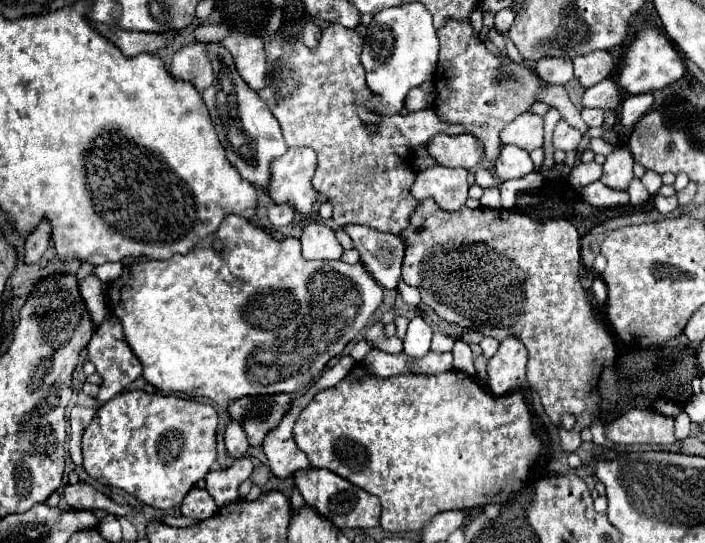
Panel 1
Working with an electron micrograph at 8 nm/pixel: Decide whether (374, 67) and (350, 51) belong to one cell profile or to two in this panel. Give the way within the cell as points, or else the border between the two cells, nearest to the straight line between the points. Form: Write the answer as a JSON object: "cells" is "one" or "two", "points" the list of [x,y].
{"cells":"two","points":[[364,36],[363,52],[361,53],[360,60],[365,70],[365,85],[368,92],[375,96],[374,100],[368,102],[366,108]]}

